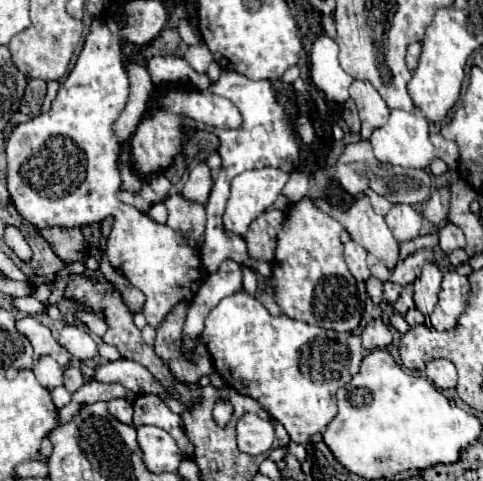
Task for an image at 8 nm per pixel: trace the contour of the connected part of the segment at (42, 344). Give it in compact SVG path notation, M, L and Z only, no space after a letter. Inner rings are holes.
M24 317L18 321L18 331L24 333L28 337L28 341L32 343L34 347L34 357L42 357L42 355L50 355L54 357L62 369L68 367L70 363L70 353L66 353L58 341L52 337L50 329L46 325L42 325L38 319L34 317ZM64 351L64 353L62 353Z

